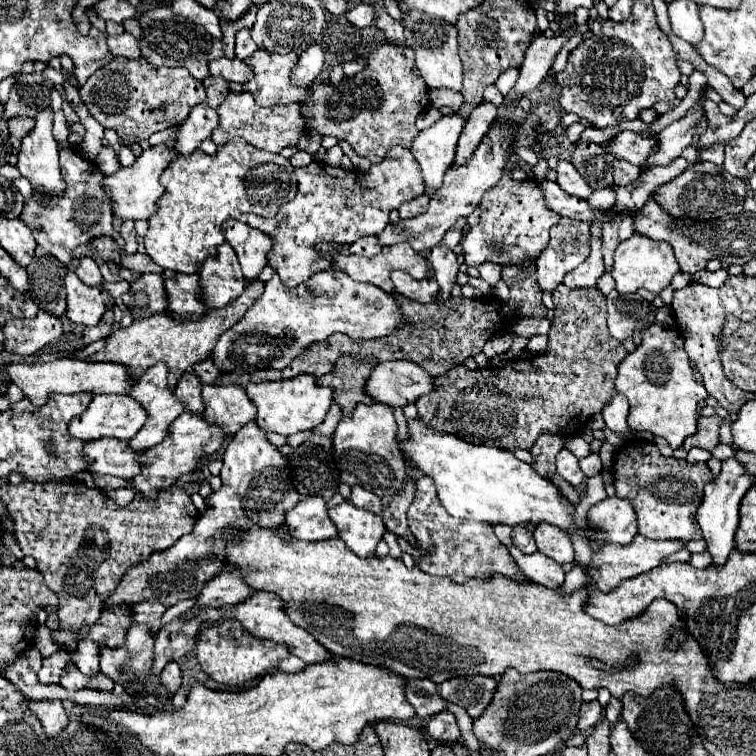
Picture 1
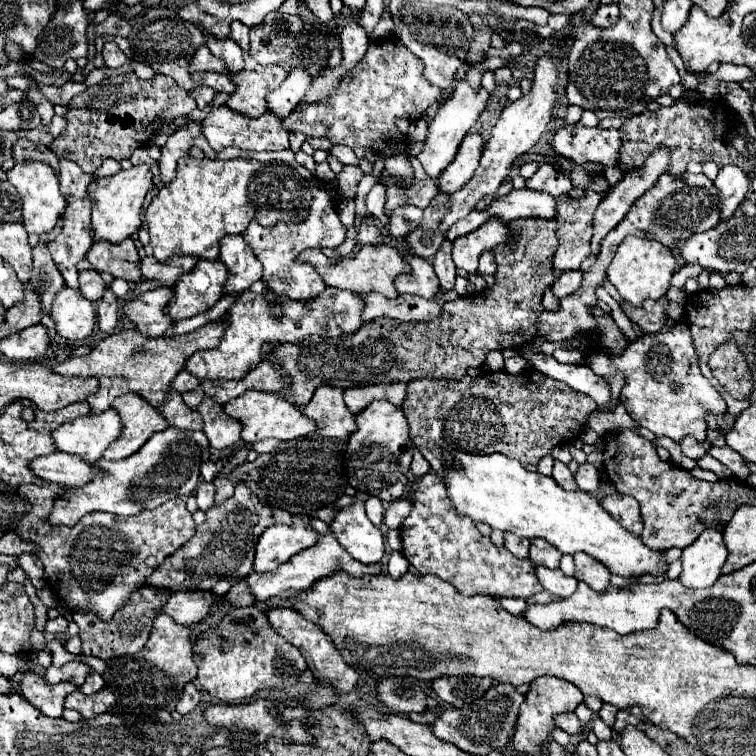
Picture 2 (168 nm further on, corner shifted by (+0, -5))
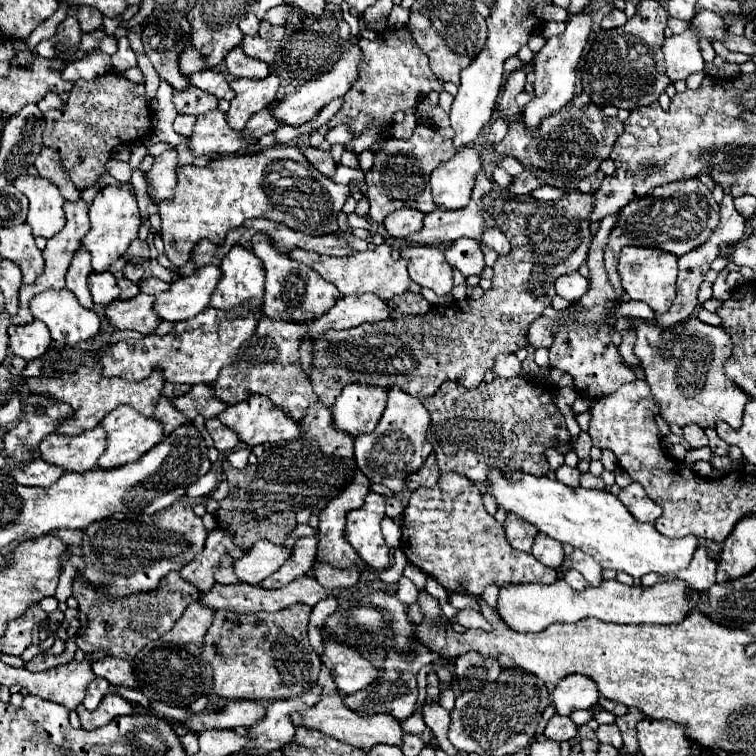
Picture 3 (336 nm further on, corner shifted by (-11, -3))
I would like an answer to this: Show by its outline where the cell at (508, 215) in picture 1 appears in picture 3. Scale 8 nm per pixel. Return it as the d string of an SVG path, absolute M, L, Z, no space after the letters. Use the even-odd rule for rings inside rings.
M459 238L459 240L451 242L449 248L445 250L445 260L455 270L459 270L465 278L469 278L485 268L483 252L481 252L477 240L471 240L471 238Z

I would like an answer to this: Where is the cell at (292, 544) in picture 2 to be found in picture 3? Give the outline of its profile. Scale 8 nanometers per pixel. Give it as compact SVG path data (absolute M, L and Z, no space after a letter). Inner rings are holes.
M259 540L249 548L249 552L243 558L233 562L233 570L239 582L257 586L259 582L263 582L263 578L279 570L289 556L291 556L291 550L283 546L275 546L269 540Z

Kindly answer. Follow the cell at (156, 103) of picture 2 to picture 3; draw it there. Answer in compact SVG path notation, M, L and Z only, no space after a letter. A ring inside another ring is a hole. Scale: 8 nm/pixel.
M117 72L97 76L93 80L77 80L61 110L43 112L45 130L43 144L61 156L61 162L77 186L89 188L105 172L105 162L113 150L143 138L151 132L151 108L145 100L145 88L133 84Z

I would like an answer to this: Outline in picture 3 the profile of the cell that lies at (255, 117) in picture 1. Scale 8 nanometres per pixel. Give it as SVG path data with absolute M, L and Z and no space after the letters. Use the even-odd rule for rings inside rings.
M213 110L211 114L201 114L195 120L193 134L187 140L189 150L195 156L209 156L209 154L235 154L243 146L251 146L257 140L245 138L243 132L231 130L227 126L225 114Z

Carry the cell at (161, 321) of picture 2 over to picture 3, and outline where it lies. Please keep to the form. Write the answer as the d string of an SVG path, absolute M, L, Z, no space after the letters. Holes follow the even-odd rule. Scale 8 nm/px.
M137 294L131 300L113 300L105 306L105 316L115 330L135 330L141 334L153 334L161 322L153 312L153 296Z

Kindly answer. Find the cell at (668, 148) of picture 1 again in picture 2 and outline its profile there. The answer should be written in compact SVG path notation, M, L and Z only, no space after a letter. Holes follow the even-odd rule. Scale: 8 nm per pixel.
M656 148L652 156L644 162L644 168L636 172L628 172L616 186L610 188L608 196L600 202L594 214L594 236L592 236L592 254L600 252L602 238L620 224L620 220L628 214L628 208L656 184L658 176L668 170L668 148Z

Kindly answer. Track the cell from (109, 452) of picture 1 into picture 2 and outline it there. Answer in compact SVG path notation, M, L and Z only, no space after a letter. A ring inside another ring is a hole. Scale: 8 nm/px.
M54 452L32 460L30 468L42 480L60 486L84 486L92 476L96 476L96 466L80 460L80 456L70 456L66 452Z

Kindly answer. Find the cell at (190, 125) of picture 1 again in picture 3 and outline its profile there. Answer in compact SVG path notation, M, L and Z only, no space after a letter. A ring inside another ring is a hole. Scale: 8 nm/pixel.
M177 150L163 152L155 158L153 168L147 172L147 194L151 202L161 202L173 196L177 184Z

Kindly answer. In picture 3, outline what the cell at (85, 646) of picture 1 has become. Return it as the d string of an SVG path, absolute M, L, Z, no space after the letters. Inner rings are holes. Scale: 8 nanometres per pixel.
M95 678L91 684L87 684L87 696L85 696L85 700L83 700L83 706L85 706L89 712L93 712L93 710L99 706L99 702L101 702L109 692L111 692L109 682L103 682L103 678Z

